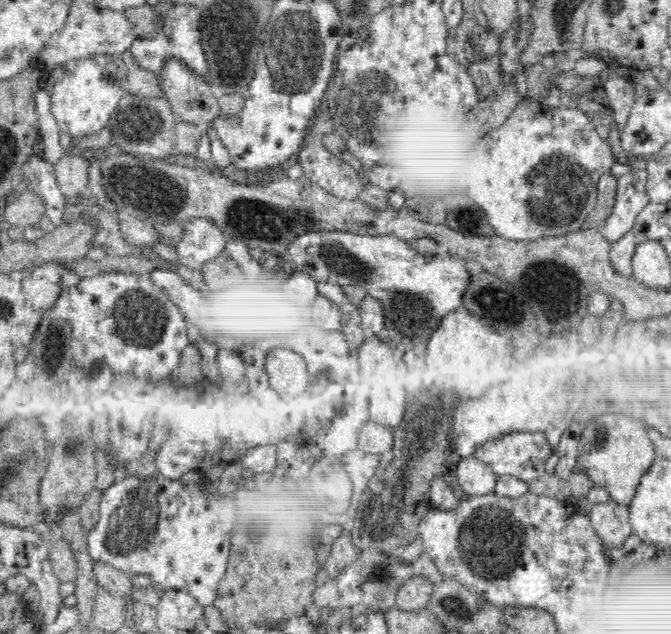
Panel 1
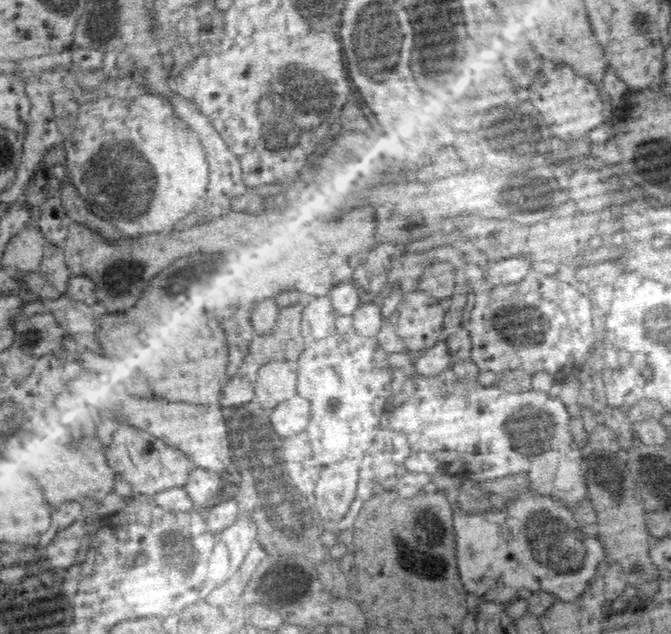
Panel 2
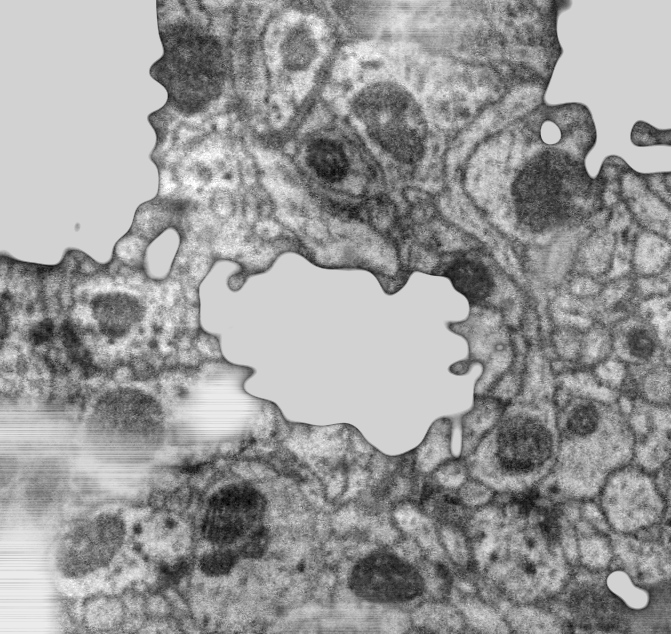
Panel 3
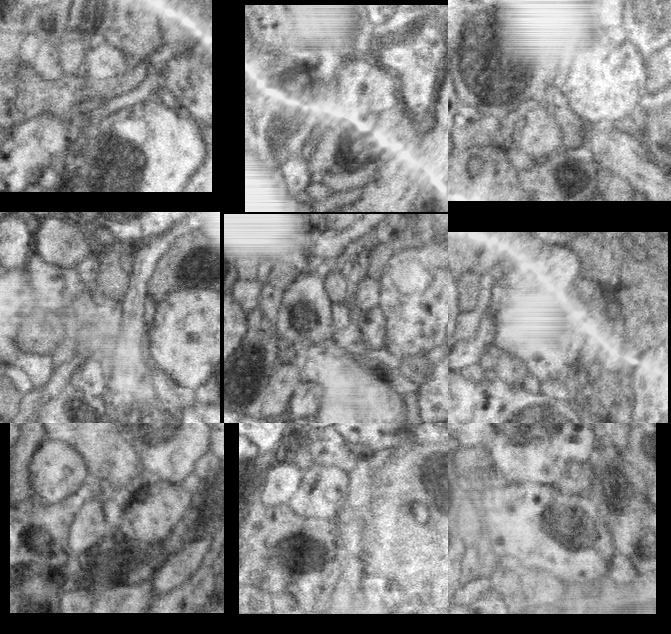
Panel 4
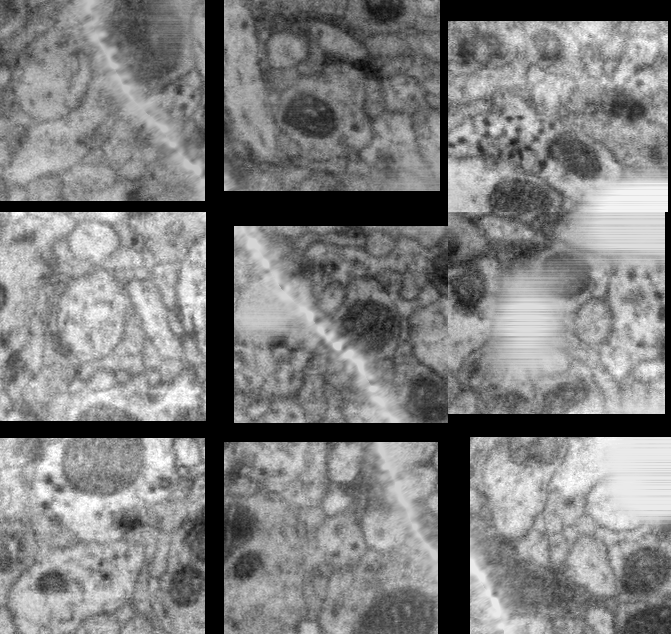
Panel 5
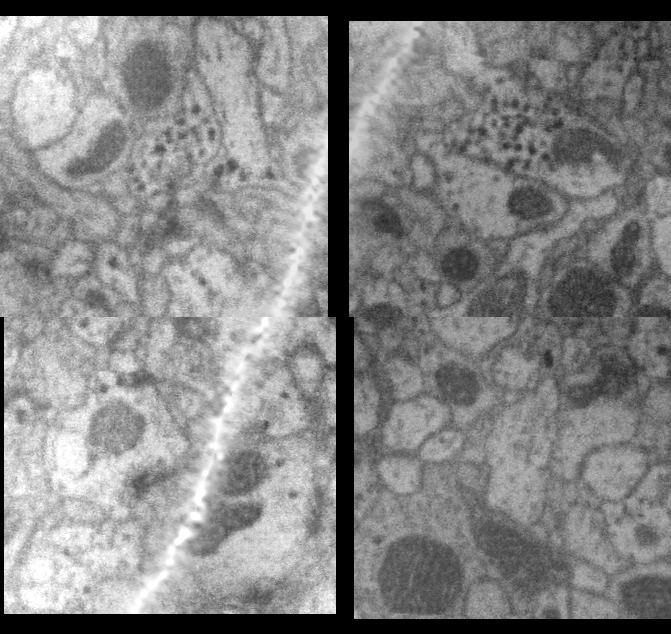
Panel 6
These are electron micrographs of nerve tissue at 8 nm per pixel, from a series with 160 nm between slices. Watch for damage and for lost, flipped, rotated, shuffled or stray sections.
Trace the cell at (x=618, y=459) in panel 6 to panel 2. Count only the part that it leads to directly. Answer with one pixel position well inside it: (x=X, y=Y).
(x=12, y=508)

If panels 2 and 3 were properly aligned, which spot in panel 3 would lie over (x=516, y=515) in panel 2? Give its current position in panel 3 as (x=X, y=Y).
(x=145, y=506)

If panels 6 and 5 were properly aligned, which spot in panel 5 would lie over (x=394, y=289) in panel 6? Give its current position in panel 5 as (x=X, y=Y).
(x=382, y=284)

